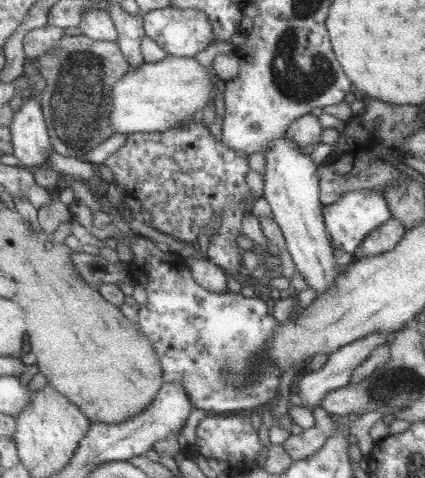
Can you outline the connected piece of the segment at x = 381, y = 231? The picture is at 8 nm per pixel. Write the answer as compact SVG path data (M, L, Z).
M394 218L386 220L382 225L366 234L360 242L360 249L356 256L374 257L390 251L406 231Z

